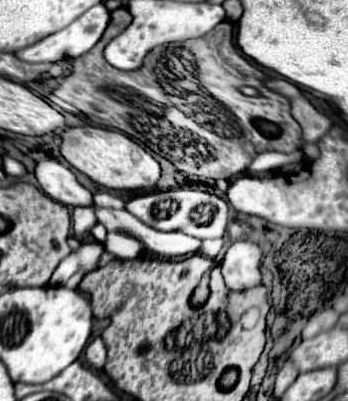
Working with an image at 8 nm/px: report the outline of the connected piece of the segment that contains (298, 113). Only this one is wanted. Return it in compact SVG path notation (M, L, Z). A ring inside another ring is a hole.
M270 79L270 81L266 81L266 85L268 85L270 89L274 89L274 91L278 91L278 93L286 95L286 97L292 101L292 117L294 117L294 119L300 123L300 127L302 127L302 141L304 141L304 145L308 145L308 143L318 143L318 139L324 137L324 135L330 131L332 121L330 121L326 115L322 115L322 113L302 95L302 91L300 91L296 85L292 85L292 83L286 81L286 79Z

